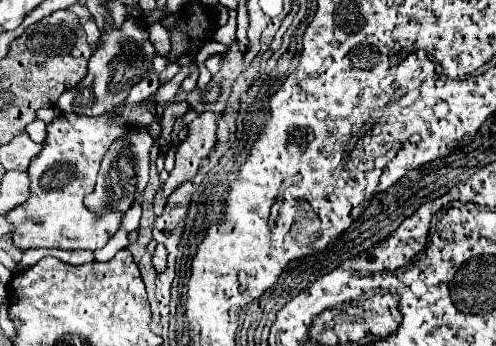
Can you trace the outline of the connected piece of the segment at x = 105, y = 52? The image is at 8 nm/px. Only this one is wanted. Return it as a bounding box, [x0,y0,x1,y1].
[56,18,154,116]

